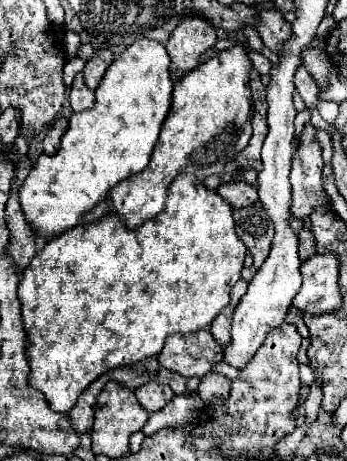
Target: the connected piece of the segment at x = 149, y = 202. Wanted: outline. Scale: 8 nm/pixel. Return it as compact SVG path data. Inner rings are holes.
M234 46L218 52L208 62L190 70L186 78L178 80L172 94L172 108L164 120L148 168L126 178L108 194L110 210L122 216L128 228L140 226L154 216L154 212L158 214L164 208L170 182L178 174L190 172L200 180L210 174L220 174L224 166L246 148L252 138L252 90L248 86L250 70L252 62L246 48Z

